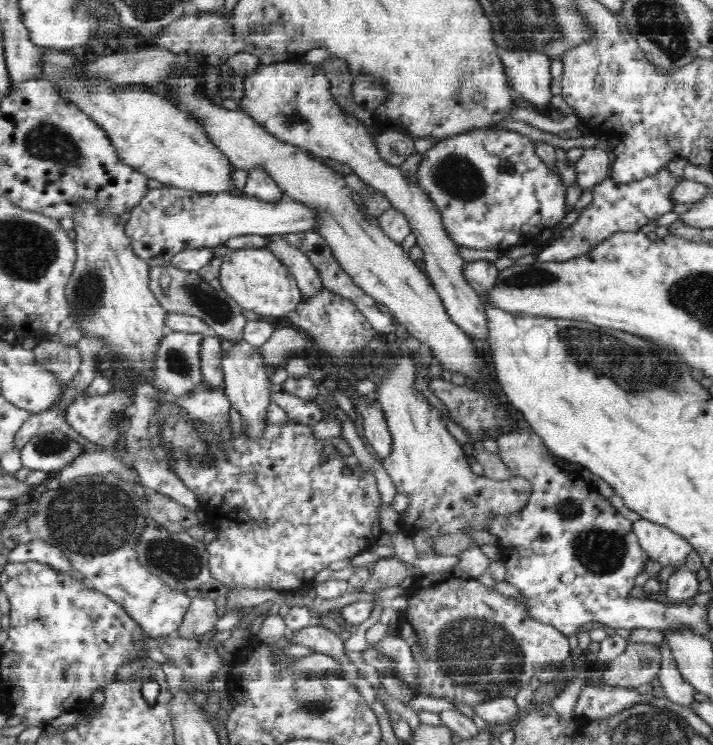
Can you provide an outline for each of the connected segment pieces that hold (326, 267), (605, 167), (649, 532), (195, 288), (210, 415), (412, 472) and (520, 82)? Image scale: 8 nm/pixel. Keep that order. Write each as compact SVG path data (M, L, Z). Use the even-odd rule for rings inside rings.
M318 231L288 233L285 237L288 243L299 248L304 254L306 254L310 263L316 267L316 271L321 276L322 284L328 289L328 291L332 291L345 299L352 301L356 307L358 307L358 310L368 319L368 322L378 334L390 335L395 333L397 327L392 323L390 316L380 311L380 308L376 305L376 300L374 300L372 296L366 294L362 288L358 287L358 285L352 281L352 277L342 269L342 266L338 263L336 257L334 257L334 253L332 253L332 249L330 249L331 246L326 243L326 239L324 239L322 235L318 234Z
M598 147L585 148L583 156L574 164L577 174L575 184L582 190L608 179L610 156Z
M644 517L633 524L634 534L641 548L648 553L648 560L660 562L662 568L674 566L673 572L685 566L686 556L693 550L689 540L667 526L655 524Z
M154 266L150 268L149 287L156 300L168 313L184 313L204 319L211 334L226 338L231 342L243 338L243 330L248 320L242 314L243 308L224 289L215 290L199 272L179 270L174 266Z
M204 380L197 389L175 400L176 405L190 413L190 416L200 417L212 427L219 429L227 425L227 416L230 416L230 400L226 397L225 391L212 388L210 383Z
M392 352L380 354L380 358L374 364L374 374L376 374L376 386L378 386L376 388L376 400L380 402L379 406L386 414L385 421L390 434L392 434L393 444L392 452L387 456L387 460L383 462L382 466L386 469L386 473L390 475L398 494L407 494L411 501L409 509L400 516L400 522L402 522L401 532L408 534L411 538L422 532L432 537L432 539L446 534L464 534L469 529L490 532L490 529L487 528L489 516L492 516L492 514L498 514L501 517L512 516L512 514L520 512L526 506L532 493L532 484L527 478L516 475L510 480L498 482L485 475L478 476L470 469L469 454L446 429L441 412L434 406L430 406L428 400L422 394L416 394L416 388L414 388L416 362L412 360L410 354L398 352L396 358L392 358ZM382 364L388 366L386 374L380 374Z
M505 51L500 61L514 92L519 92L536 111L550 110L553 96L548 57L538 52Z

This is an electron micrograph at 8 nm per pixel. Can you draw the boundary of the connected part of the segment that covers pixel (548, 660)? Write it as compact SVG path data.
M457 566L438 574L432 572L416 576L405 594L410 598L409 606L400 612L397 636L410 645L420 667L415 694L446 698L453 704L463 702L475 710L475 706L486 699L514 699L520 687L528 685L532 676L542 672L542 666L554 669L569 660L570 644L563 632L550 624L530 619L530 613L519 604L519 600L506 598Z

